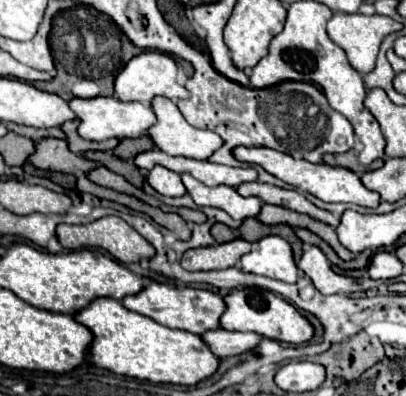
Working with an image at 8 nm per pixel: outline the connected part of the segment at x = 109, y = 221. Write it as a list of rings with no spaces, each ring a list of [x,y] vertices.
[[[104,216],[104,218],[96,220],[96,222],[82,224],[82,226],[58,224],[56,236],[58,236],[58,242],[60,242],[66,250],[102,248],[102,250],[110,252],[116,260],[120,260],[120,262],[124,262],[124,264],[140,262],[142,258],[152,258],[152,256],[156,254],[156,250],[152,248],[152,244],[148,244],[148,240],[144,240],[134,228],[128,228],[128,224],[124,224],[124,220],[120,220],[118,216]]]

